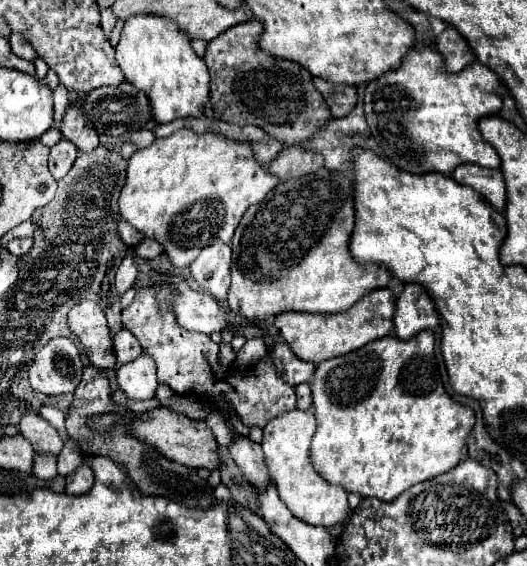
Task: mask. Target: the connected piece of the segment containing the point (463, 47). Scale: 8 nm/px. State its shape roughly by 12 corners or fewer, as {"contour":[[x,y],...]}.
{"contour":[[454,27],[436,45],[448,71],[458,73],[476,59]]}

